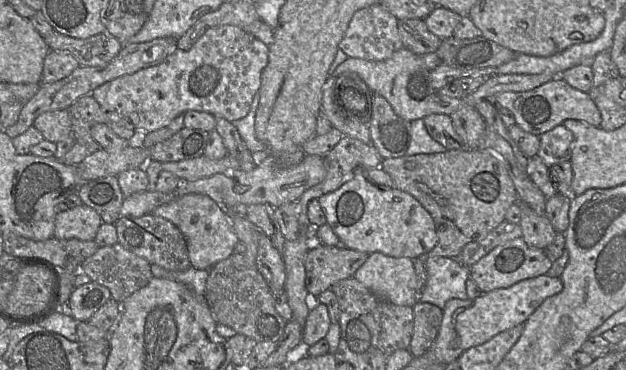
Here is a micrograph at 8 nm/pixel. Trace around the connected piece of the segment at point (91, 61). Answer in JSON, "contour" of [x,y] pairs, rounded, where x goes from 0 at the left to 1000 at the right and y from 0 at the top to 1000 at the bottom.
{"contour":[[[86,81],[72,114],[81,138],[113,146],[128,178],[161,181],[181,162],[195,130],[193,114],[171,89],[121,105]]]}

